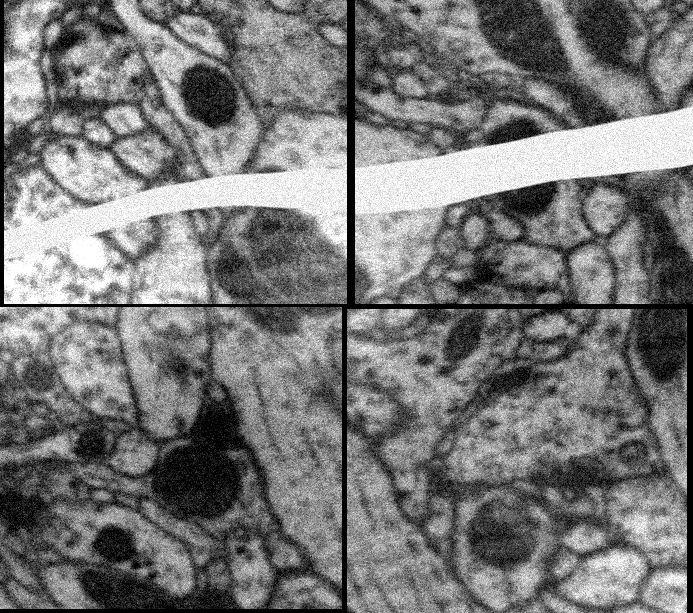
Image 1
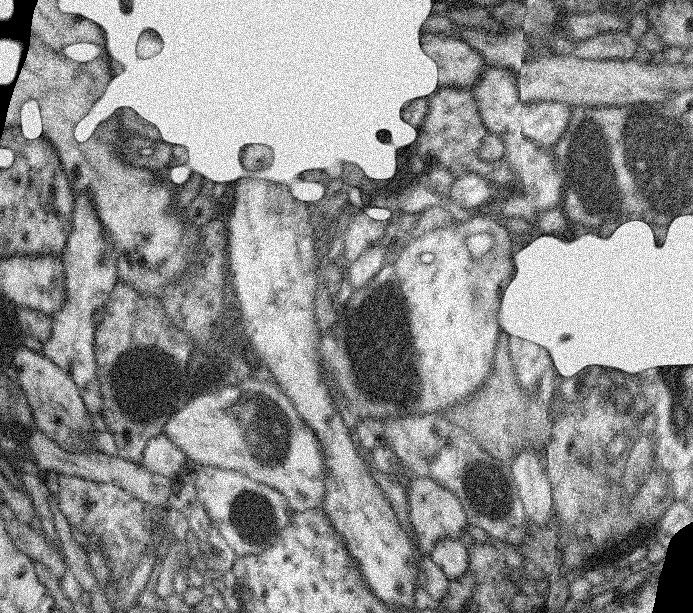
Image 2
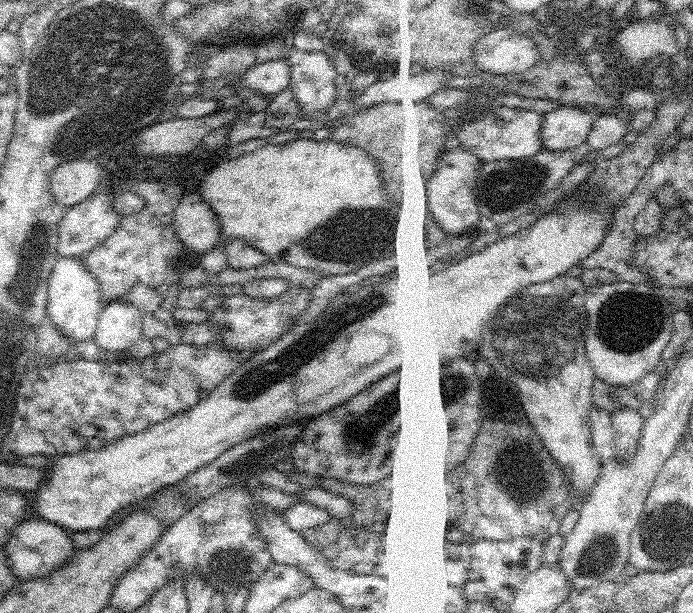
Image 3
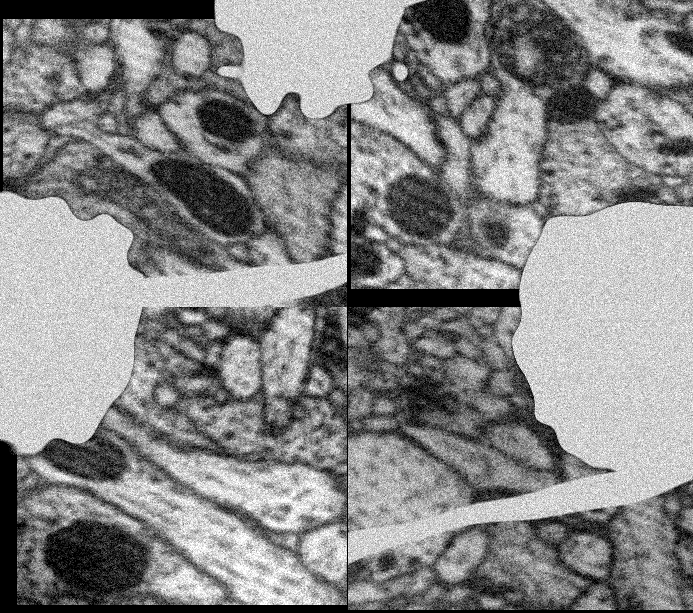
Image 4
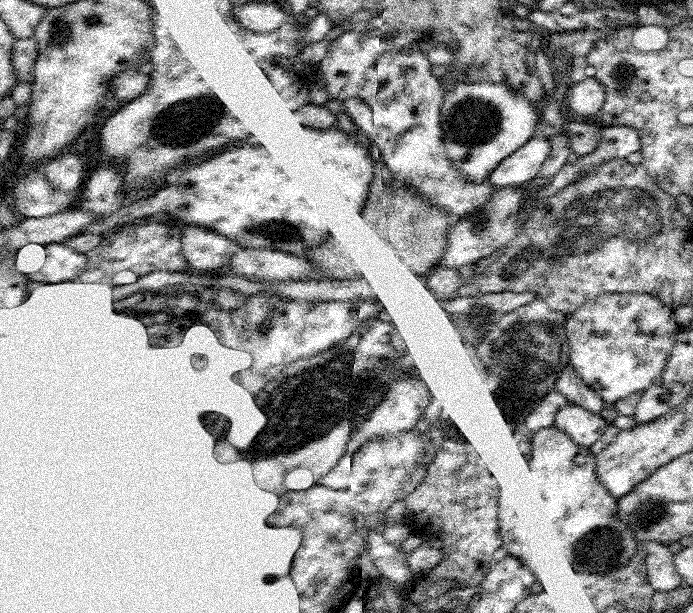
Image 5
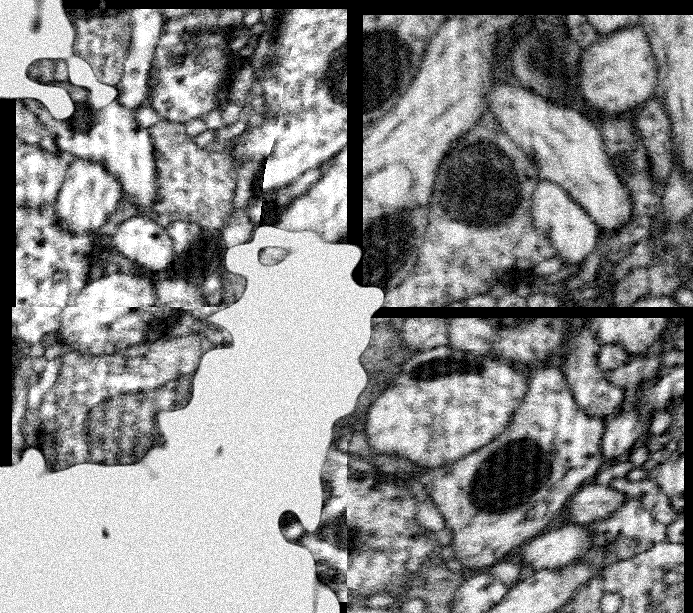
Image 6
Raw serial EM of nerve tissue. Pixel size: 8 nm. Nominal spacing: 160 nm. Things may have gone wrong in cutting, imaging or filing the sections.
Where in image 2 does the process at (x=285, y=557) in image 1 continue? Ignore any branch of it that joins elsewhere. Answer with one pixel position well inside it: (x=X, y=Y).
(x=90, y=270)

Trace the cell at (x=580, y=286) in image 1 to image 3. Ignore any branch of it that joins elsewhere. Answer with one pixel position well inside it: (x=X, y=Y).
(x=74, y=299)

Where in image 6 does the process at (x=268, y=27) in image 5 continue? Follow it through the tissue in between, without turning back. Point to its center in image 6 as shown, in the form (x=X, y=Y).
(x=553, y=549)

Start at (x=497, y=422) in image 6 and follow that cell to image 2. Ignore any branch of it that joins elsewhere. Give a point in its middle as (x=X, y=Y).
(x=426, y=330)

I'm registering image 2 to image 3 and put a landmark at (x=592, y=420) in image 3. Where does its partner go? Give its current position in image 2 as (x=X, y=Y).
(x=178, y=455)

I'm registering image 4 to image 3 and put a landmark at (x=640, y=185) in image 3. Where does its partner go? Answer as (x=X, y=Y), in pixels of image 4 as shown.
(x=55, y=168)

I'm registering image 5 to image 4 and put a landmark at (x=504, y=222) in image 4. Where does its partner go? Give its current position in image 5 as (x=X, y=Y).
(x=562, y=533)

